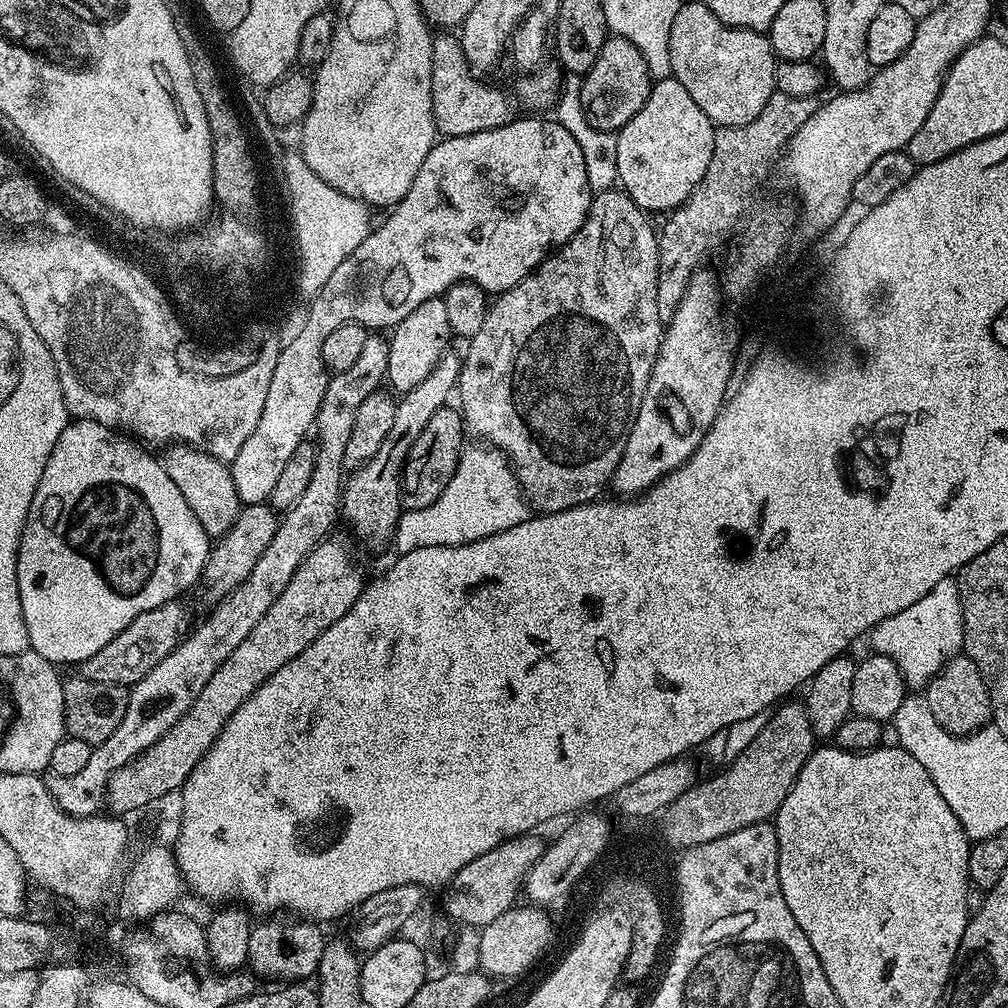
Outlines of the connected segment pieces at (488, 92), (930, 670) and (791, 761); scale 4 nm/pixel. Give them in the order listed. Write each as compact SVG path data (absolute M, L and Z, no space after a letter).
M433 35L432 57L432 113L437 133L441 137L465 136L482 130L501 128L517 115L515 99L512 101L510 97L503 96L498 89L472 77L474 72L464 56L459 35Z
M952 578L938 582L938 586L934 586L930 594L918 598L914 606L906 606L906 610L898 610L898 614L878 622L870 633L870 639L871 651L893 660L898 670L902 670L902 678L909 689L927 689L928 683L940 673L942 666L961 655L964 647L959 583Z
M784 702L779 705L769 715L766 726L762 726L762 730L754 738L754 742L750 742L750 746L746 746L746 750L742 750L742 754L735 757L733 762L729 763L717 776L712 776L709 780L703 782L697 782L683 792L682 795L673 803L669 804L666 811L663 813L663 839L669 844L672 843L674 847L680 848L679 850L687 850L689 848L696 848L699 844L705 844L706 842L714 842L714 838L722 838L726 834L734 834L734 830L742 830L742 826L754 826L755 824L762 824L771 821L776 815L776 811L782 806L782 802L786 798L786 794L790 794L792 784L798 778L798 774L802 770L802 766L810 759L814 749L818 744L818 737L812 732L810 726L810 718L808 717L808 709L804 707L803 703L796 702L796 704L788 704L792 702Z

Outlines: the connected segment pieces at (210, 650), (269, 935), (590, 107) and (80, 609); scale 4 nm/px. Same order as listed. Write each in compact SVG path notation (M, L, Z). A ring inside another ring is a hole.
M369 335L366 346L362 346L350 370L335 373L331 377L333 380L324 384L322 406L318 406L314 425L314 474L310 474L310 483L302 493L302 498L298 498L298 502L291 504L279 517L278 530L270 546L266 546L262 558L258 558L254 570L250 570L250 578L246 578L246 582L239 584L219 601L213 607L216 609L197 628L195 625L176 645L176 649L166 654L166 658L162 658L162 662L158 662L158 666L146 674L146 678L131 685L126 714L122 714L118 730L114 730L106 742L93 747L90 762L86 762L85 768L71 778L51 777L52 796L62 811L81 817L94 816L101 811L106 800L108 780L112 775L154 746L158 738L165 736L187 714L190 706L194 706L198 694L202 694L206 682L210 682L216 668L222 666L230 654L234 654L238 642L242 642L242 638L246 638L246 634L250 634L250 630L254 630L254 625L262 619L262 614L274 606L274 598L278 598L278 594L290 586L294 570L298 570L302 561L331 533L328 531L335 526L336 516L338 520L342 512L342 489L346 483L346 441L350 438L350 430L354 430L358 406L362 406L370 394L377 392L388 375L388 342L376 336L379 335Z
M280 914L261 920L264 921L261 924L259 921L250 934L247 967L261 981L300 982L308 978L304 976L315 977L326 943L324 932L320 929L323 927L307 918L285 918Z
M609 35L608 41L598 50L598 58L590 70L583 73L581 82L582 114L586 122L598 131L619 132L646 102L654 83L644 52L624 36Z
M73 419L58 434L58 442L54 442L54 450L46 462L46 470L42 470L42 478L38 482L38 490L34 490L34 502L30 502L30 510L26 514L24 529L20 535L20 549L16 555L16 577L18 578L18 594L22 602L24 625L28 635L28 647L31 651L42 654L52 664L78 666L86 658L92 658L106 646L138 614L146 614L146 610L154 610L163 604L171 604L204 575L204 567L210 551L210 537L202 530L198 518L190 510L186 498L182 498L182 490L174 486L170 474L166 474L163 463L155 460L147 447L141 446L135 439L121 434L119 431L102 426L93 420Z

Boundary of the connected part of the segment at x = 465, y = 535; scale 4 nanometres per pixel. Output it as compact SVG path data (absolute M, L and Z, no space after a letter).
M465 447L464 451L460 453L458 470L454 474L454 478L450 478L450 486L446 486L446 490L442 490L442 494L430 506L417 512L401 511L394 537L397 553L422 550L422 546L454 546L457 548L460 544L469 544L475 540L486 538L490 534L510 530L510 526L518 526L518 522L528 519L530 505L524 499L524 491L520 489L520 484L516 481L512 465L508 463L508 457L498 448L483 447Z

